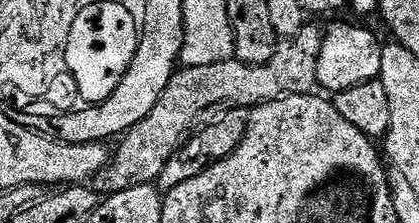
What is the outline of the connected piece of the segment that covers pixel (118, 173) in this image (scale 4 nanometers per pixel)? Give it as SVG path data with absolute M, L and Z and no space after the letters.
M305 25L299 30L299 34L291 39L282 40L278 44L275 56L265 64L245 64L232 57L213 65L197 65L176 70L167 80L165 93L157 97L157 105L153 105L147 116L137 121L137 125L133 125L118 140L119 148L116 151L114 148L106 165L95 175L94 190L98 191L100 196L106 197L121 193L125 189L133 189L137 185L154 184L155 178L166 169L167 162L178 153L179 146L182 143L186 144L198 131L214 125L218 119L225 117L225 113L233 109L254 109L274 99L283 99L287 95L314 92L317 87L317 57L321 57L323 31L311 26Z

